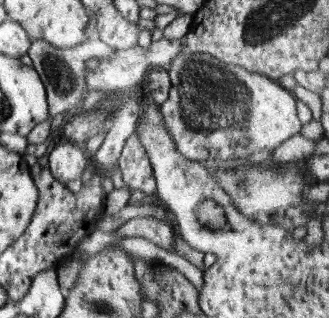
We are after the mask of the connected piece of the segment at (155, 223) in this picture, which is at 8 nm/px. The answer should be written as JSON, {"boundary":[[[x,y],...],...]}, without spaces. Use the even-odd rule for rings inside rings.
{"boundary":[[[152,216],[132,218],[114,232],[118,238],[141,237],[154,242],[156,246],[172,251],[174,243],[172,230],[164,220]]]}

